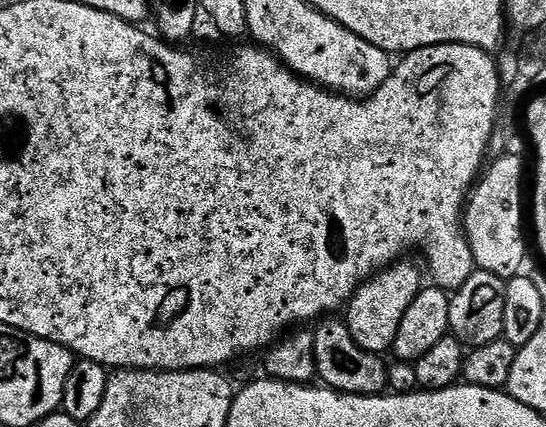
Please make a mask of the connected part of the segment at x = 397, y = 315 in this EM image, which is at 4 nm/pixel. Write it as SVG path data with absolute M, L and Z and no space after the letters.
M408 260L386 267L361 284L346 307L346 325L350 336L354 336L354 344L371 354L387 355L398 336L398 327L402 324L402 316L406 316L406 308L414 304L421 289L420 270L411 266Z

